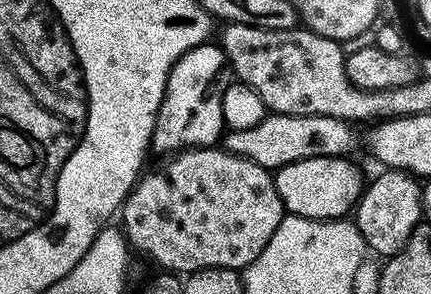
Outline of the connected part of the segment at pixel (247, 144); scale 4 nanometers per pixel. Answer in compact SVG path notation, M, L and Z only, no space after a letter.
M271 113L257 127L232 129L222 138L222 148L248 157L261 167L277 171L294 161L310 157L347 157L355 149L356 126L342 117L298 117Z

